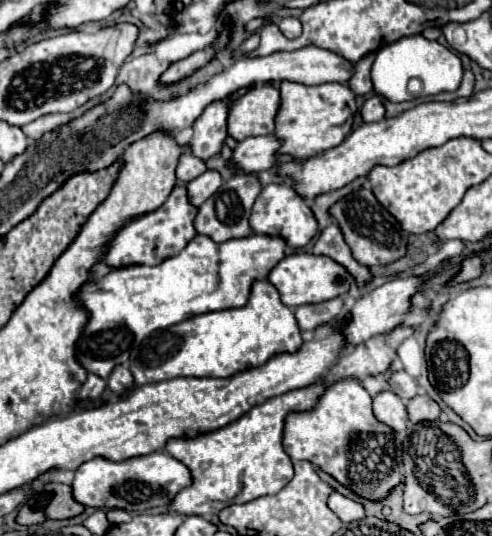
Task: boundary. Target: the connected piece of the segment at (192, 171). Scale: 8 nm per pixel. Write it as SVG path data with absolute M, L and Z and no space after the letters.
M187 151L187 153L183 153L183 157L179 159L179 165L177 165L177 179L189 183L191 179L199 177L199 175L205 173L205 171L207 171L207 165L205 165L201 159L197 159L193 153Z

